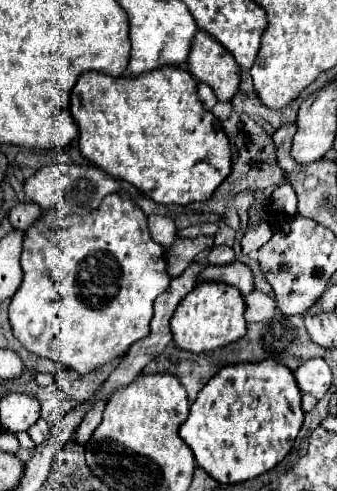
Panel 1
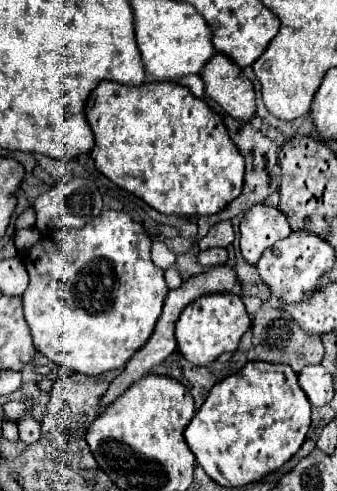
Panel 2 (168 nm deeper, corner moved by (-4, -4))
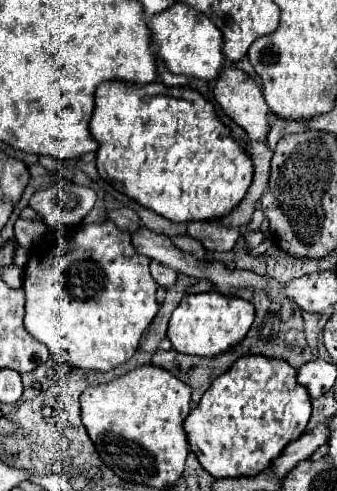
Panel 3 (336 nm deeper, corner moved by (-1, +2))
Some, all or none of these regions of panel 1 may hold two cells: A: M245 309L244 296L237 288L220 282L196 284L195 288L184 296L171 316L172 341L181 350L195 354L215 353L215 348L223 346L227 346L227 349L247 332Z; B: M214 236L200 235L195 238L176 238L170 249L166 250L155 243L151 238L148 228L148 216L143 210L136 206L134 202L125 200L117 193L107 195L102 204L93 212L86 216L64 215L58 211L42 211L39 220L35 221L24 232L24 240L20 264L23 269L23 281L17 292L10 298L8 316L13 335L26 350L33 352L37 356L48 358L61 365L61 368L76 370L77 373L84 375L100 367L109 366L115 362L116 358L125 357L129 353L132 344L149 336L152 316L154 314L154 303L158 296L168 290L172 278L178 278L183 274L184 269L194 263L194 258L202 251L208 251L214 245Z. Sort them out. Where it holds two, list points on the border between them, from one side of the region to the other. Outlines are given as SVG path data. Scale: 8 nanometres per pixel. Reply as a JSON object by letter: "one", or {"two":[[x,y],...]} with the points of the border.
{"A":"one","B":{"two":[[167,250],[165,252],[166,271],[172,277]]}}

